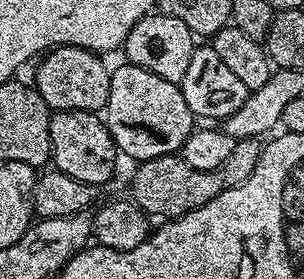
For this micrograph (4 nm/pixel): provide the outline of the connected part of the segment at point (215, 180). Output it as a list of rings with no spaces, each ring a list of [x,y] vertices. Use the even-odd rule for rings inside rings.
[[[258,138],[240,139],[233,149],[233,157],[217,165],[217,169],[193,169],[193,165],[185,165],[182,154],[162,155],[150,161],[138,164],[135,176],[131,179],[131,202],[137,204],[148,217],[163,215],[164,220],[176,219],[178,215],[189,213],[193,209],[201,209],[208,201],[213,201],[217,193],[225,193],[225,189],[233,189],[233,185],[241,185],[259,160],[261,143]]]

